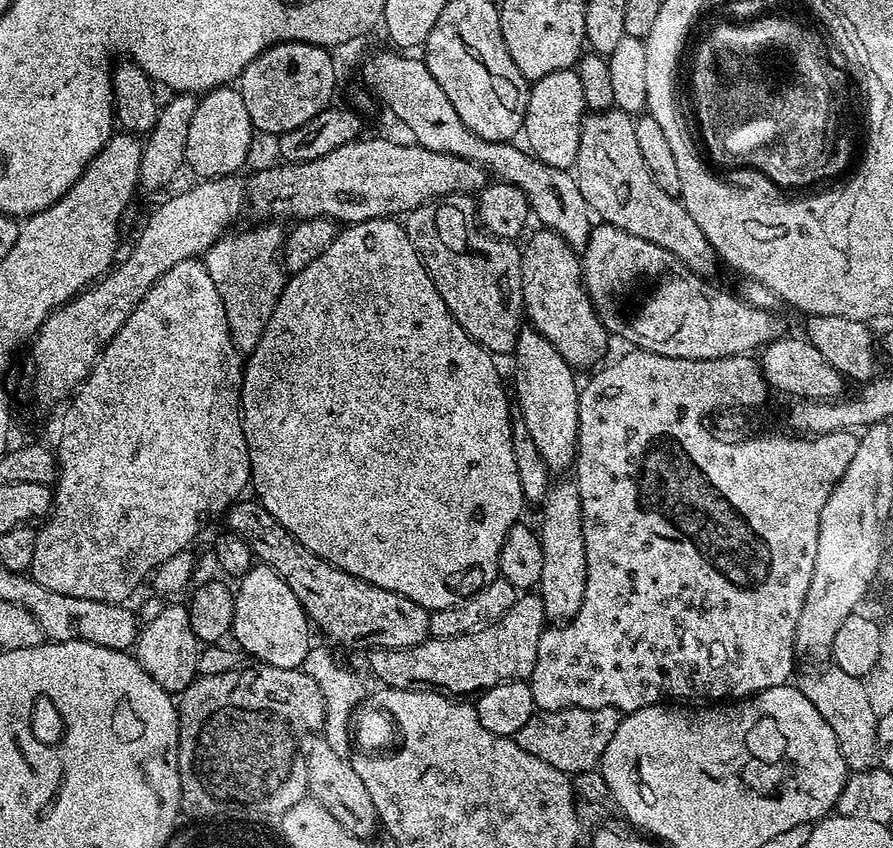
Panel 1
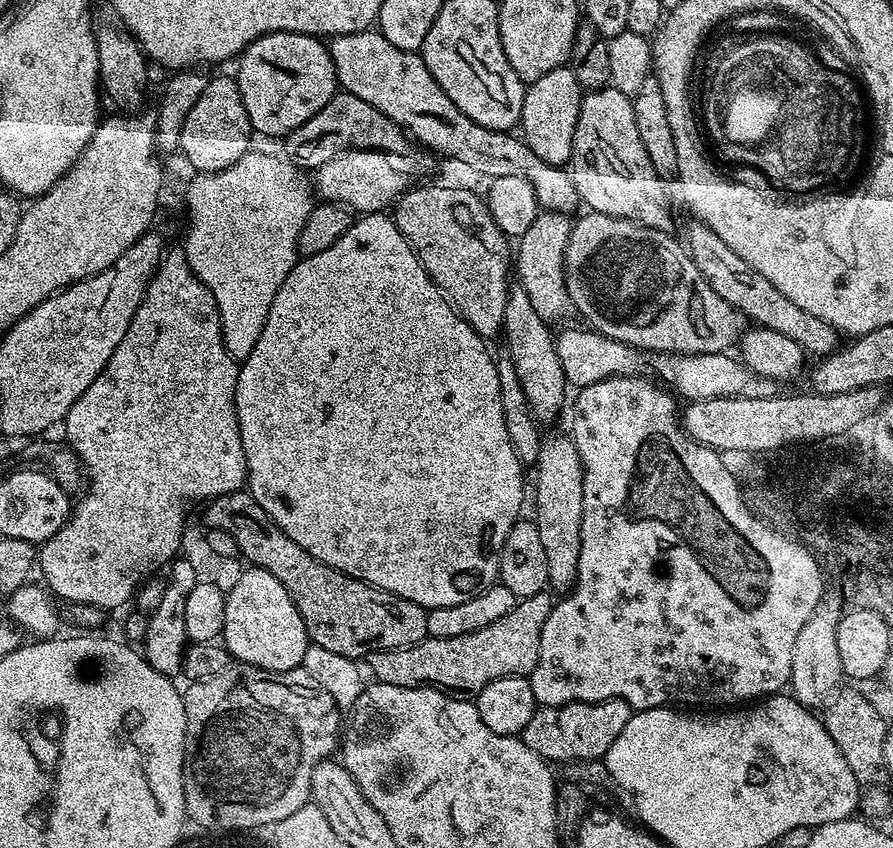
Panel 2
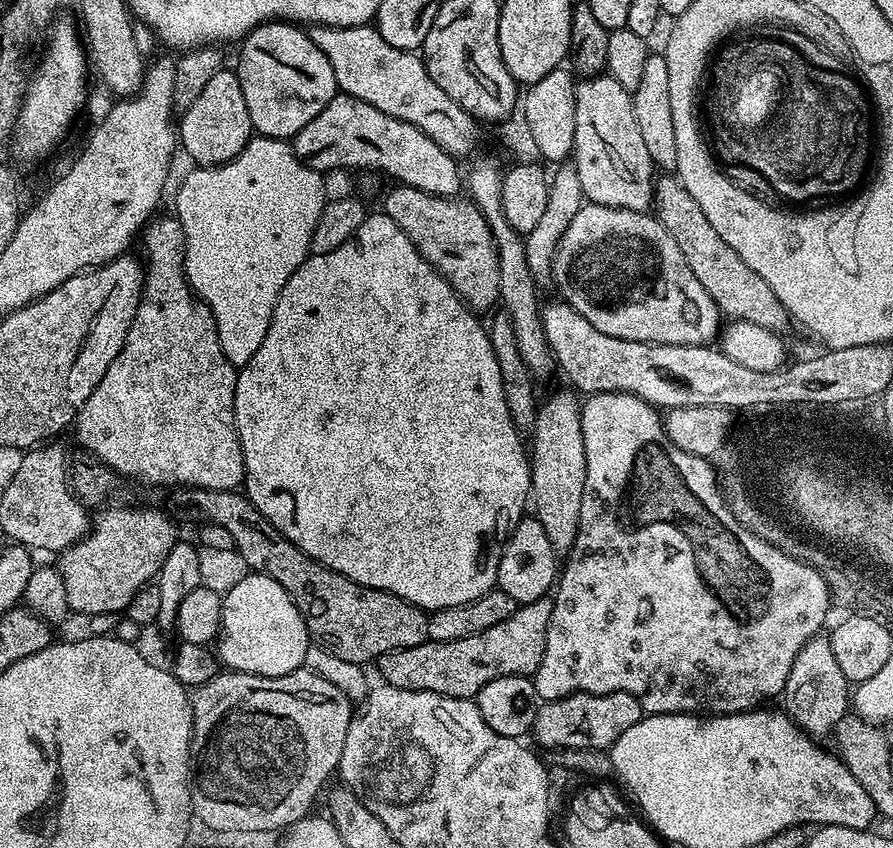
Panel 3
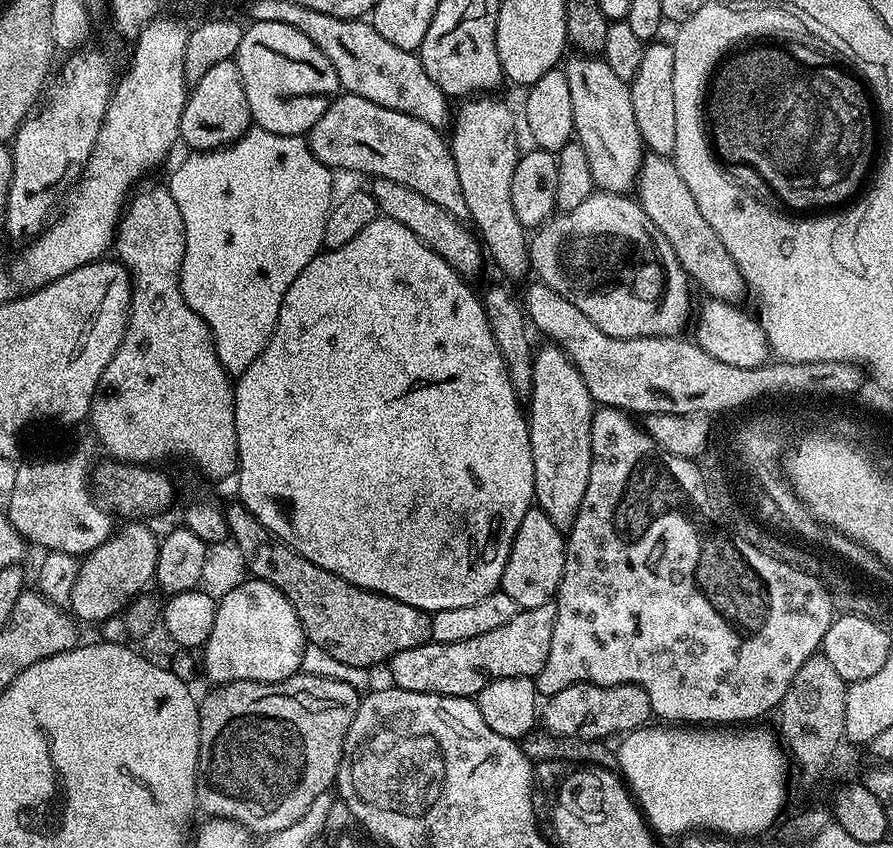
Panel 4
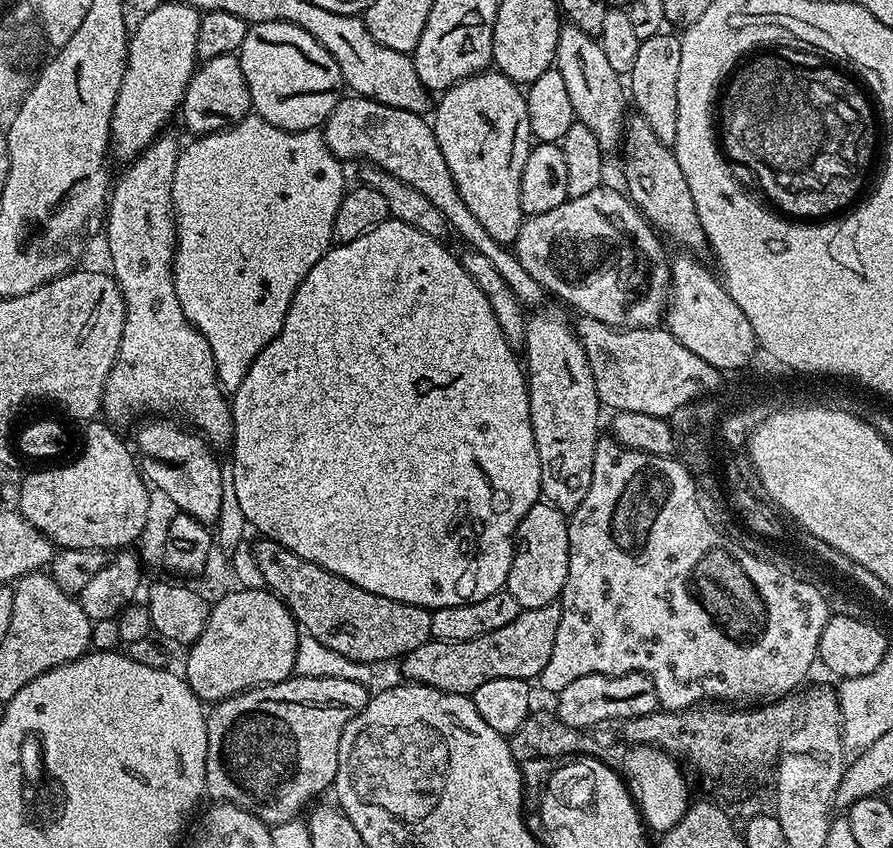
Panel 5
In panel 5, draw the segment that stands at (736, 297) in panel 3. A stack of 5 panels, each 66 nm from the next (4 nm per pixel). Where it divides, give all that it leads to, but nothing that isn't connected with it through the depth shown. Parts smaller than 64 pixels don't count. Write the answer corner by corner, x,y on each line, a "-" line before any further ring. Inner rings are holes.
632,114
624,125
623,152
623,187
628,199
640,209
645,220
661,237
669,236
680,250
699,253
699,248
703,249
706,244
702,222
698,222
698,209
694,207
694,197
690,195
690,186
686,183
686,174
682,174
682,166
678,166
675,151
669,145
658,142
646,118

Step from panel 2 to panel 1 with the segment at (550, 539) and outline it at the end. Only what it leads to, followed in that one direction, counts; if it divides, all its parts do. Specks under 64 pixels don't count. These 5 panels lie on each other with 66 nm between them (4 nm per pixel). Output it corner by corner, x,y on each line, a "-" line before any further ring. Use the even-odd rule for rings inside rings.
571,479
553,483
542,501
544,513
538,523
542,542
542,578
538,595
542,598
544,619
548,622
573,620
586,594
586,538
582,534
582,502

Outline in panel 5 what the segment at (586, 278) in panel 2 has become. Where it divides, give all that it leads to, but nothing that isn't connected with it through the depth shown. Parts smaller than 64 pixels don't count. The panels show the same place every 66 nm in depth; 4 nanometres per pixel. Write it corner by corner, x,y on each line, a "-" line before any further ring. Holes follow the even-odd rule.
601,186
590,190
590,194
569,198
566,202
562,202
562,206
554,206
554,210
546,210
546,214
527,217
524,225
518,230
514,255
518,258
518,262
522,262
522,270
526,270
530,274
530,278
534,278
534,282
542,285
545,293
552,295
553,292
558,299
565,300
572,308
577,308
575,311
579,315
598,318
598,322
609,324
611,328
654,328
665,319
666,305
672,283
670,260
669,257
664,257
664,248
660,243
662,243
662,240
656,229
645,220
644,215
640,213
640,209
628,199
623,191
615,192
612,188

